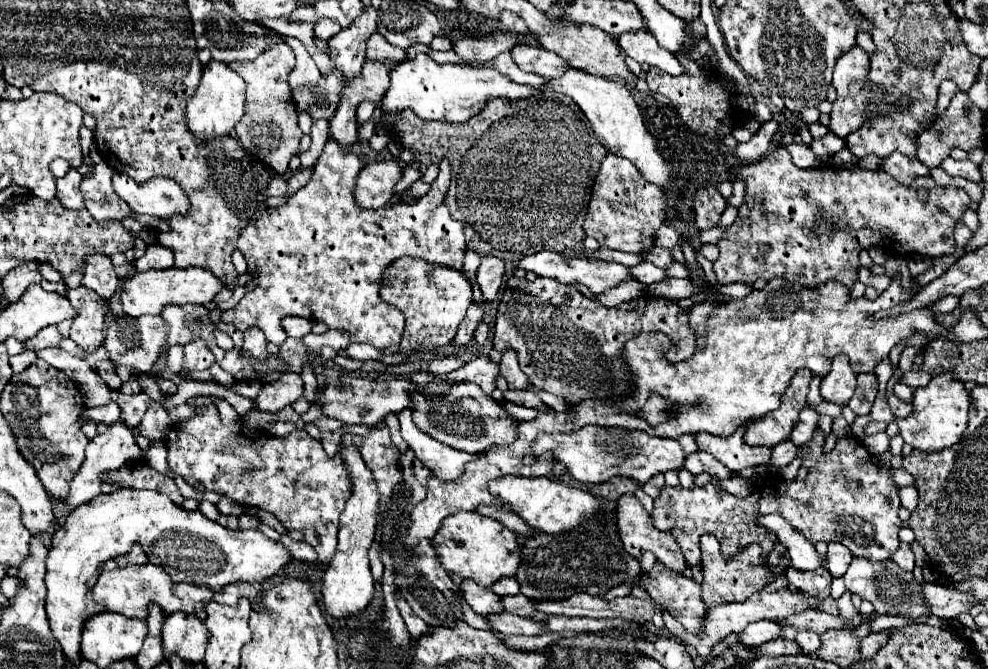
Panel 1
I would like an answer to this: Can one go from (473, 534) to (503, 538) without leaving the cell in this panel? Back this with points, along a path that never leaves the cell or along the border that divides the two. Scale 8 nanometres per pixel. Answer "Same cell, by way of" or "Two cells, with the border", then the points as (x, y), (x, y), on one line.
Same cell, by way of (489, 546)

